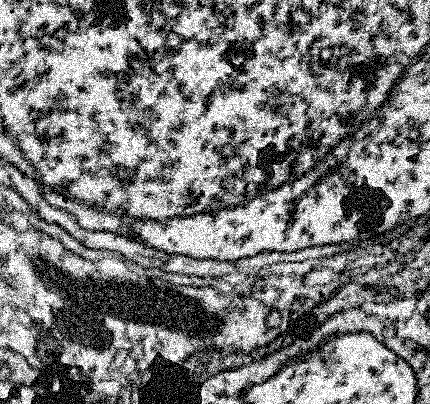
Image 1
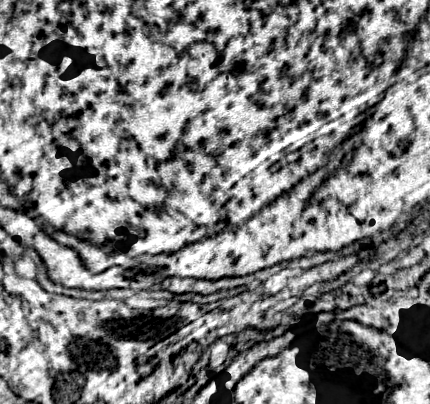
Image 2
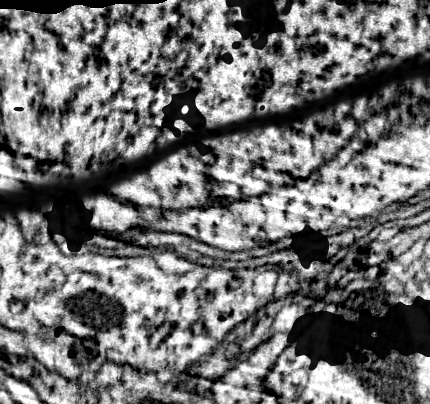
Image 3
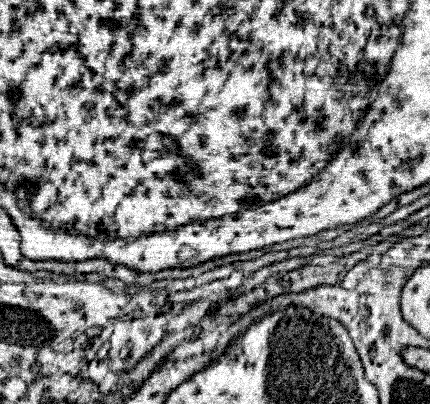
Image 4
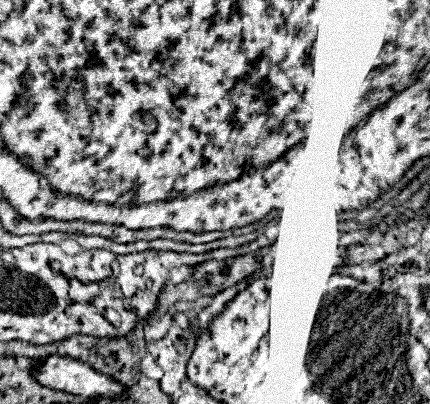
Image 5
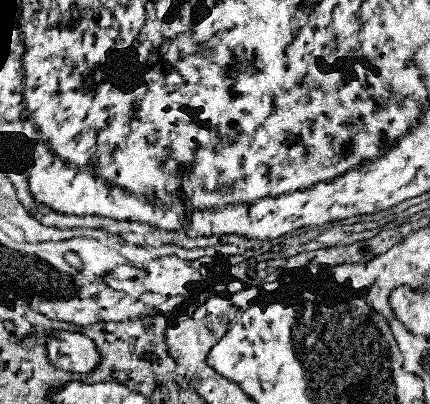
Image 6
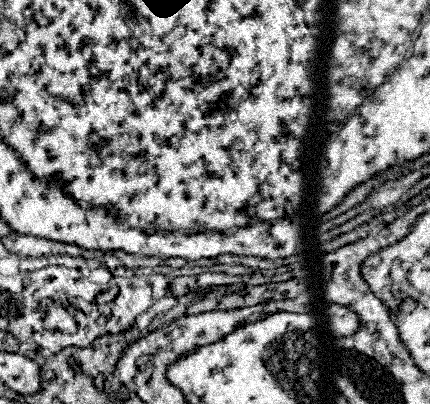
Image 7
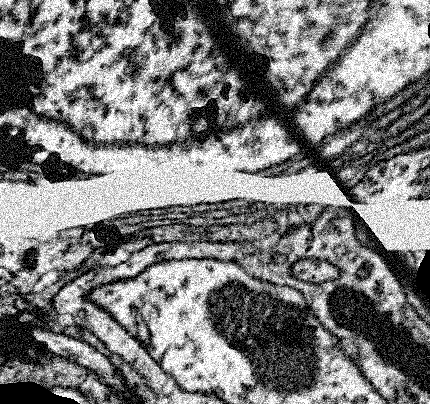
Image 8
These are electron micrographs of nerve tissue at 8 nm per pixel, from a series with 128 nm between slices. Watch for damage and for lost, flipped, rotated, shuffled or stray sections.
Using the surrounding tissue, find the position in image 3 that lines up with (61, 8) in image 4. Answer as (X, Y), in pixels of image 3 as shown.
(110, 27)

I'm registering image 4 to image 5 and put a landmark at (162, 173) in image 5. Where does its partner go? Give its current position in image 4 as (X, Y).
(149, 204)

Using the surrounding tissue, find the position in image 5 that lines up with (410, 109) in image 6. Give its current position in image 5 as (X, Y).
(385, 88)

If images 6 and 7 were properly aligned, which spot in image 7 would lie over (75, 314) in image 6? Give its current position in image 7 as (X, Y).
(50, 348)

